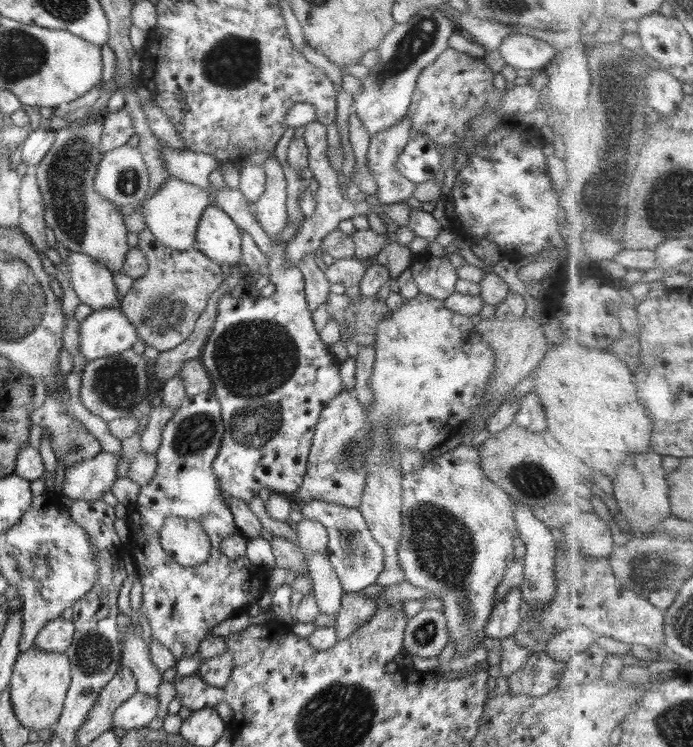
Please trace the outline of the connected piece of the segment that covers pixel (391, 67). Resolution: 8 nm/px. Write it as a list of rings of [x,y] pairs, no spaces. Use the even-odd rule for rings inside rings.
[[[424,6],[408,22],[395,23],[378,45],[380,62],[370,69],[368,76],[361,78],[361,88],[353,95],[352,110],[370,136],[388,130],[406,118],[420,71],[448,49],[448,38],[456,31],[453,21],[436,6]]]

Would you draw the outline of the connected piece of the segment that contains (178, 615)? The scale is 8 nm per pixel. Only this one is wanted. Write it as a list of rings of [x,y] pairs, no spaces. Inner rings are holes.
[[[213,389],[200,394],[189,395],[175,410],[167,426],[162,430],[160,448],[156,450],[156,474],[150,482],[139,488],[136,501],[127,505],[127,526],[130,539],[125,545],[125,556],[142,583],[143,603],[138,610],[146,616],[151,626],[151,634],[174,653],[176,660],[190,658],[199,652],[199,643],[211,634],[215,625],[247,613],[254,602],[267,590],[268,572],[260,565],[254,565],[246,559],[232,561],[220,552],[220,543],[228,536],[239,533],[232,511],[218,484],[218,476],[212,470],[212,463],[218,455],[224,426],[221,418],[220,401]],[[168,516],[192,519],[198,522],[202,533],[211,542],[211,557],[198,566],[182,566],[176,563],[160,544],[160,530]]]

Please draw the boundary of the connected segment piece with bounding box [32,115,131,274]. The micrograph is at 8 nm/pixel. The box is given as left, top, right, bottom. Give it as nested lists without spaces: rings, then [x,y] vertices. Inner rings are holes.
[[[103,115],[97,116],[88,122],[88,120],[76,117],[67,127],[56,131],[56,138],[52,147],[46,156],[32,170],[34,171],[38,186],[40,187],[44,199],[44,220],[54,232],[60,244],[64,244],[70,251],[87,254],[94,260],[106,266],[113,274],[120,273],[122,265],[126,260],[126,254],[131,246],[126,240],[128,230],[123,215],[120,212],[121,207],[115,205],[112,201],[102,197],[94,189],[94,176],[98,170],[98,162],[102,153],[100,153],[100,138],[102,136]]]

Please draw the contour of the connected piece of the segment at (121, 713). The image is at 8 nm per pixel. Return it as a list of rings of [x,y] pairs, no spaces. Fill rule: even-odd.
[[[136,691],[134,696],[122,702],[112,716],[112,727],[120,727],[126,731],[142,729],[158,716],[159,700],[154,695],[144,694]]]

